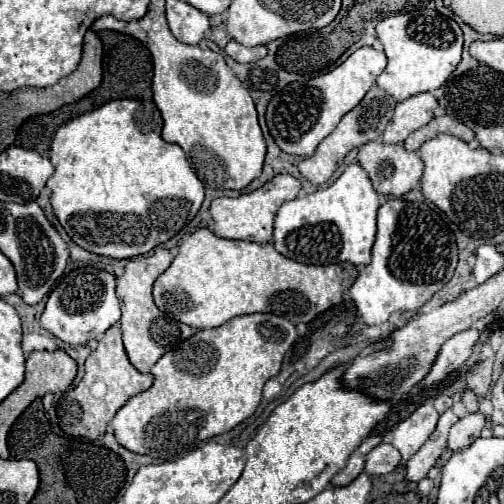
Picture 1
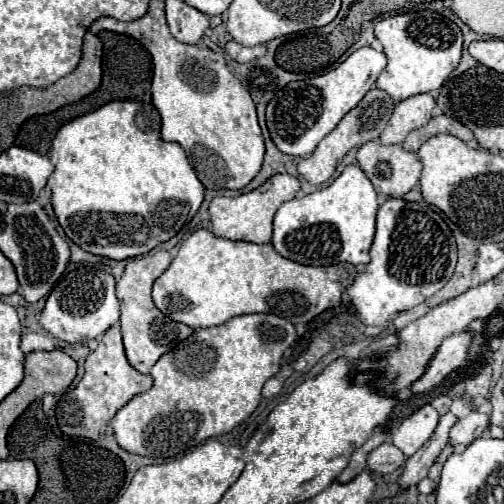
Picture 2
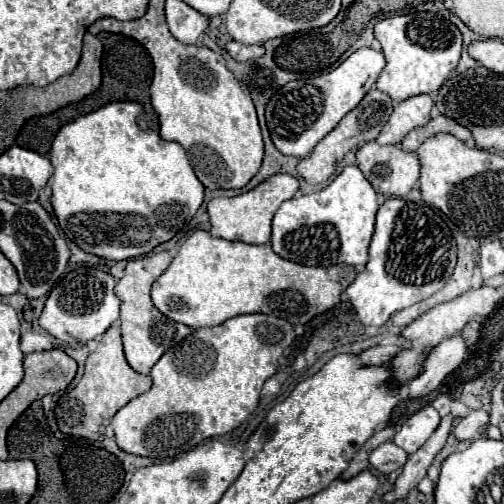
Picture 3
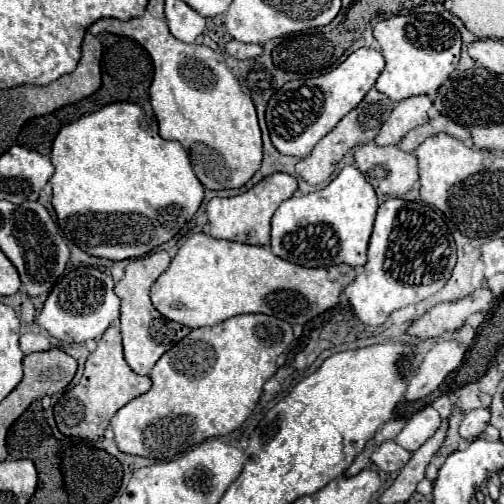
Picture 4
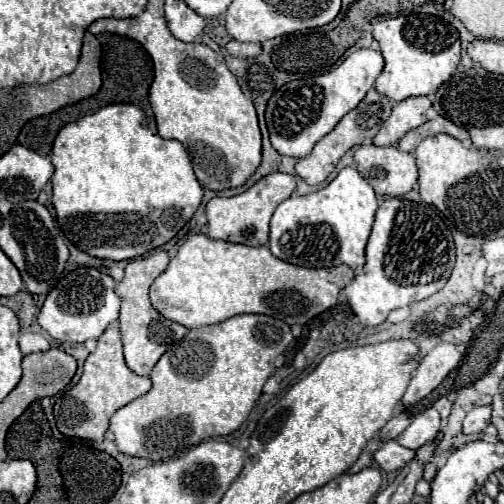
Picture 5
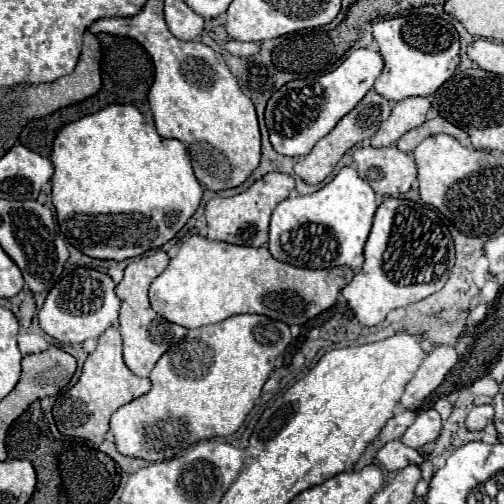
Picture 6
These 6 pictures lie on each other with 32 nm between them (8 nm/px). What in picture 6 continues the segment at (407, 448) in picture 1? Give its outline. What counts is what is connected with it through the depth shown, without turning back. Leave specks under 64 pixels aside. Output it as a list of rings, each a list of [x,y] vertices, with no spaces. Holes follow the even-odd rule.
[[[430,408],[418,414],[414,424],[404,432],[400,440],[404,440],[404,444],[412,448],[422,448],[428,442],[434,442],[440,436],[440,430],[442,430],[440,414],[434,408]]]

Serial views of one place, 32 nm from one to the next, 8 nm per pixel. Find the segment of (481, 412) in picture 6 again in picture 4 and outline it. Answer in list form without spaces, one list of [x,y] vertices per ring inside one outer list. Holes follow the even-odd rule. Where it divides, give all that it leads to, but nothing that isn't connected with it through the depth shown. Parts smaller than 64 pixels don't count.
[[[476,408],[476,410],[470,410],[466,414],[466,418],[462,420],[460,424],[460,434],[462,438],[472,438],[472,436],[480,436],[486,426],[490,422],[490,408]]]

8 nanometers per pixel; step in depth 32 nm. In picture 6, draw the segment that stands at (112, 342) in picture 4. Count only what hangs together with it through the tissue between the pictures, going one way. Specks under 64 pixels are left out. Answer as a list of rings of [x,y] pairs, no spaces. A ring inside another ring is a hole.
[[[110,326],[100,338],[98,348],[86,358],[80,380],[58,396],[54,404],[54,420],[64,436],[78,436],[90,442],[100,444],[104,440],[104,434],[108,432],[108,420],[110,416],[124,404],[132,402],[134,398],[146,394],[150,390],[150,380],[140,378],[128,370],[128,366],[122,360],[122,336],[116,326]]]

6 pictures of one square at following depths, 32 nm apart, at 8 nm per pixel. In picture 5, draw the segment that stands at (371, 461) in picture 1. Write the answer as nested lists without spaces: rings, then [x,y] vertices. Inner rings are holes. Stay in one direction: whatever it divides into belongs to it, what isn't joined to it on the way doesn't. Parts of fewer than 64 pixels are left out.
[[[388,440],[380,450],[374,452],[376,464],[386,472],[394,472],[394,470],[404,468],[414,456],[416,456],[414,450],[400,446],[396,440]]]

